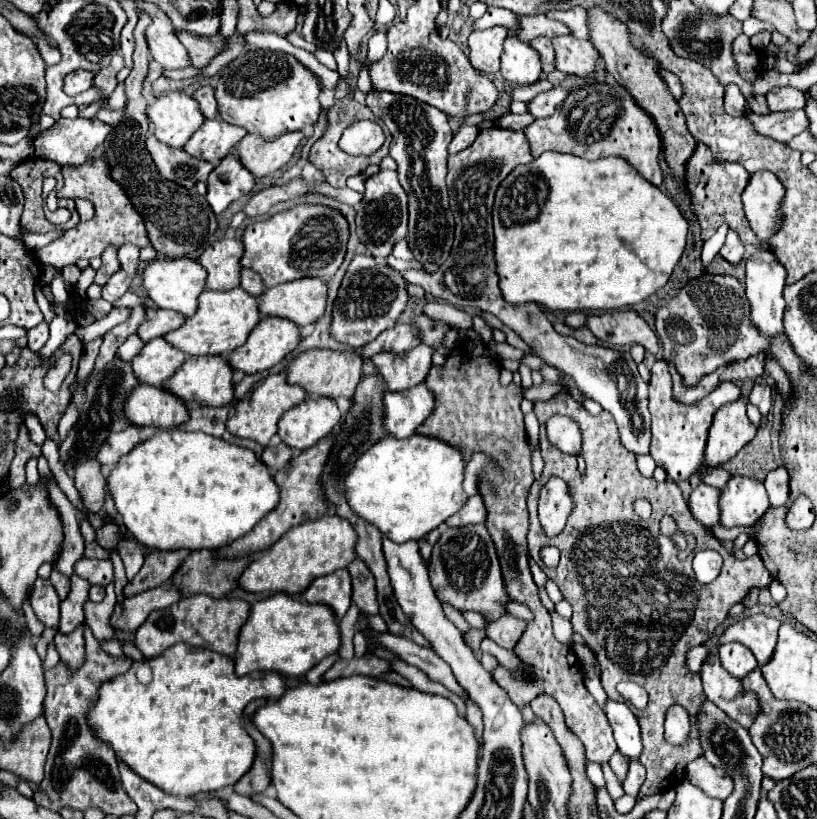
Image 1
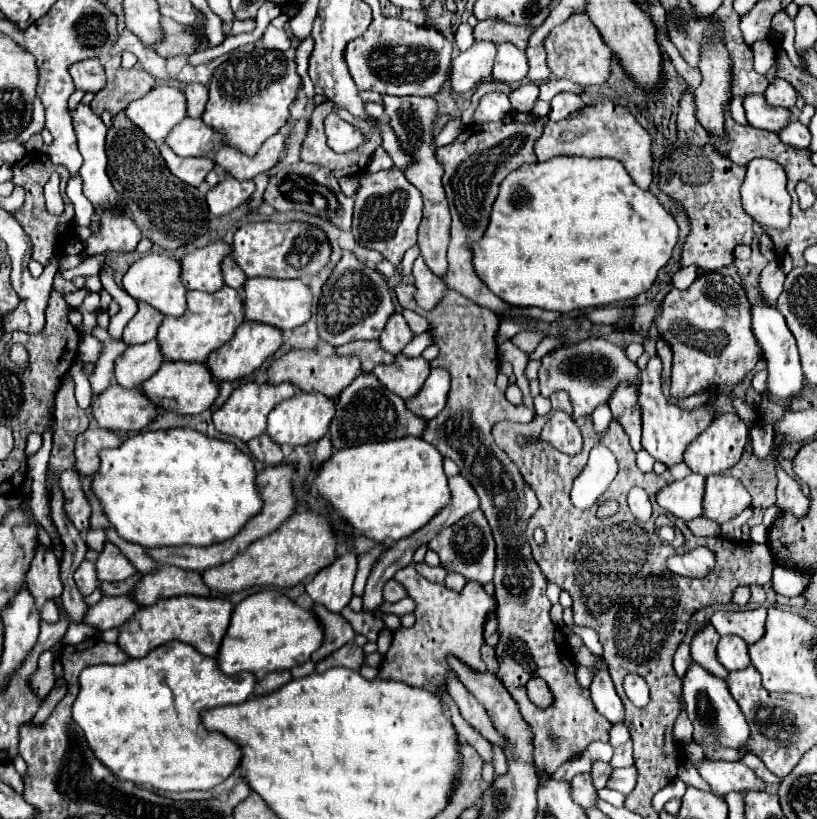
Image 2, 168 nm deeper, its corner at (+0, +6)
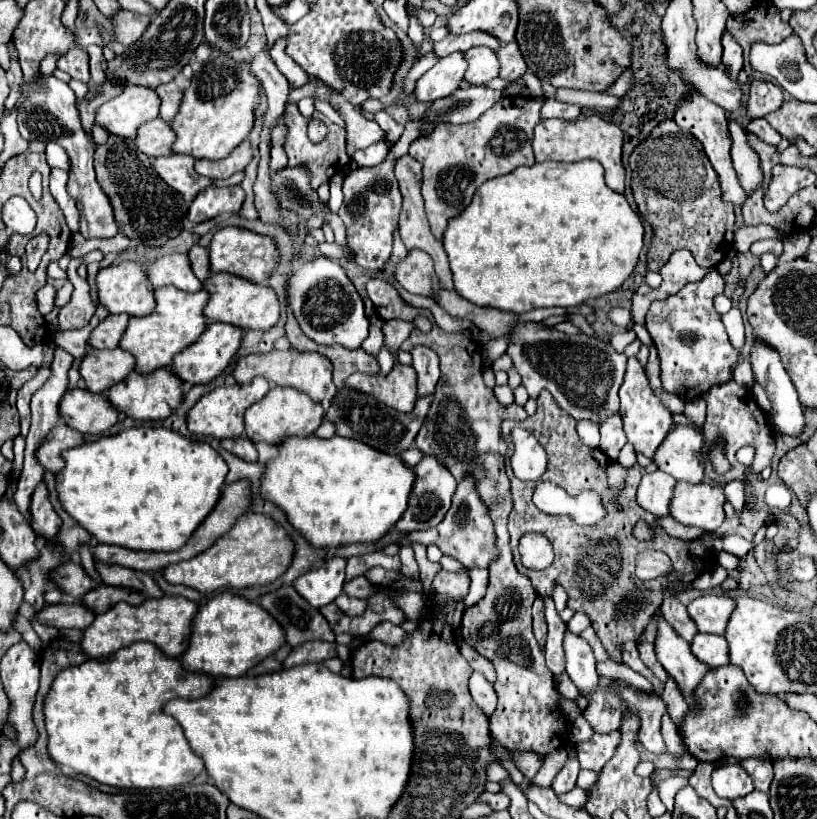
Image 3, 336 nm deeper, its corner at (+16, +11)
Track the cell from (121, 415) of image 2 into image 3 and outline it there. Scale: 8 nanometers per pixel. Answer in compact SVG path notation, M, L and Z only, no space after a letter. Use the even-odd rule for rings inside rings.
M70 389L60 401L60 415L72 429L84 435L96 435L110 429L118 421L120 413L108 405L108 397L102 393L88 393L88 389Z

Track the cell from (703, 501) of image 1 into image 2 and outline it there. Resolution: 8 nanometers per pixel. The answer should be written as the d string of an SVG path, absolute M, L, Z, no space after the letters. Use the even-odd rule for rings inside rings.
M688 474L682 480L674 480L656 494L658 506L684 522L690 522L702 514L702 498L704 478L698 474Z

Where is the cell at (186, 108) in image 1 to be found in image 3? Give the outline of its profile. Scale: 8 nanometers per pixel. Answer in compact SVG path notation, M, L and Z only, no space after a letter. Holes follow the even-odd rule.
M126 85L124 91L102 103L96 121L110 133L134 139L136 129L144 121L156 119L160 113L160 97L154 89L142 85Z

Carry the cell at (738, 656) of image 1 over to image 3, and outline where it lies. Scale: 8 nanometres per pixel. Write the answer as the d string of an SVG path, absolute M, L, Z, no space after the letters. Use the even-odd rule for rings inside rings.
M698 633L692 641L692 653L706 663L708 667L722 667L728 665L728 643L724 641L722 635L706 635L706 633Z

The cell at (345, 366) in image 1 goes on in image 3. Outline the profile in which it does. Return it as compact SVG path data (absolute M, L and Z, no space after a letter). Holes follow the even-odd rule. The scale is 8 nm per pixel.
M288 349L288 351L268 351L268 353L256 353L256 355L246 355L240 357L234 369L234 377L238 383L248 383L254 377L264 377L274 385L282 387L294 387L306 393L312 401L322 403L324 399L330 401L336 395L336 385L332 381L332 363L328 357L320 353L306 353L298 349Z

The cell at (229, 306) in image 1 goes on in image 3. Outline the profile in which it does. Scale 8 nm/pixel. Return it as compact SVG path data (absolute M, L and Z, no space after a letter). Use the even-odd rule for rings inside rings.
M160 287L156 289L156 309L146 317L132 317L128 329L120 341L120 347L130 351L136 357L136 371L150 373L158 367L168 367L176 353L184 351L192 345L202 331L206 329L204 321L204 305L208 303L208 293L184 293L176 287Z

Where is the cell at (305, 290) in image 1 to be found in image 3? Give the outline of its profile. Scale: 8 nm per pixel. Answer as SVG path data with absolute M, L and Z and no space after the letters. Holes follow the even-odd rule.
M228 273L210 275L204 281L204 289L210 291L210 301L204 309L204 315L210 321L222 321L230 323L242 329L272 329L280 319L280 301L274 289L268 289L268 285L256 285L252 281L244 281L240 277L232 277Z

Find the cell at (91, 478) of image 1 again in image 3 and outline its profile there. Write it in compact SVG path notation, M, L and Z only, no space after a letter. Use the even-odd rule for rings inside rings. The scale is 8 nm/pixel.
M44 481L36 487L36 491L32 495L30 513L32 513L32 529L46 539L56 539L56 535L62 527L62 519L56 515L54 507L50 503L50 495L48 495Z

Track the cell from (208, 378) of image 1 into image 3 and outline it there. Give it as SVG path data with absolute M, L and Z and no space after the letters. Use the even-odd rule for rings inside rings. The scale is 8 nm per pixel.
M156 369L156 373L136 373L132 371L124 381L116 383L108 393L110 403L120 409L124 415L134 419L164 419L170 417L184 399L184 389L180 377L172 369Z

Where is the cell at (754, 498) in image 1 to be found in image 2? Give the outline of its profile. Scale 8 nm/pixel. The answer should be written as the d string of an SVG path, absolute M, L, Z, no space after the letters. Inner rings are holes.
M708 476L704 482L704 500L702 500L702 516L724 524L736 518L750 506L752 498L740 480L732 476Z

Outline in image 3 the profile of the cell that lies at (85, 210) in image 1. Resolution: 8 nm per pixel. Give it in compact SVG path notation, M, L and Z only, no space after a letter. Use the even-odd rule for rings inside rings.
M66 279L66 283L58 289L58 295L56 295L56 305L58 307L62 307L62 305L66 305L68 301L70 301L70 295L72 295L72 291L74 291L74 285Z

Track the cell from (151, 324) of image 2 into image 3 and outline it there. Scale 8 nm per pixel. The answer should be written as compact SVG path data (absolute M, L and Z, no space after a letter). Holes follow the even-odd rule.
M108 315L90 335L88 343L94 347L94 349L114 349L118 347L120 343L120 337L124 335L124 329L128 327L128 321L130 317L124 317L122 315Z

